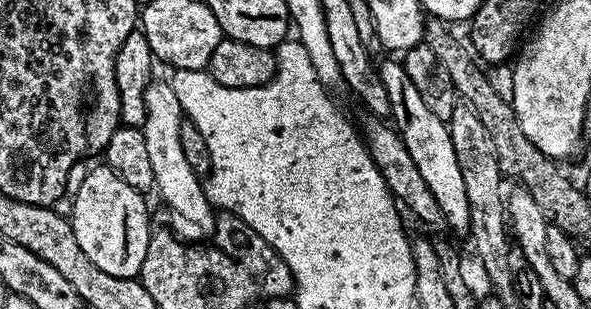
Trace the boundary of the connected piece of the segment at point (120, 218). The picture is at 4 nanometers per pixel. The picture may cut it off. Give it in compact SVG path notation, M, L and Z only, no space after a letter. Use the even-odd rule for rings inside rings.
M93 164L89 168L82 187L79 188L76 197L72 198L73 213L70 218L74 227L74 236L78 239L78 247L90 259L90 263L102 267L110 275L119 277L139 278L140 268L146 259L146 247L150 243L150 235L153 226L148 225L148 205L144 202L145 194L136 190L130 183L123 181L107 164Z

